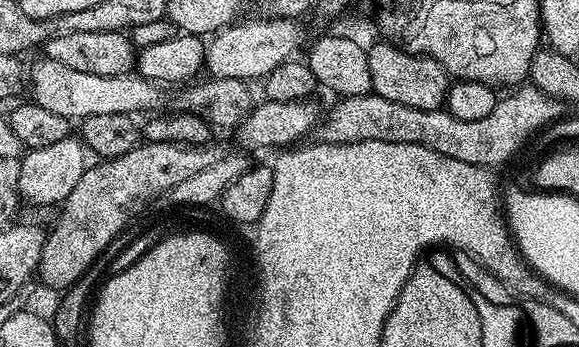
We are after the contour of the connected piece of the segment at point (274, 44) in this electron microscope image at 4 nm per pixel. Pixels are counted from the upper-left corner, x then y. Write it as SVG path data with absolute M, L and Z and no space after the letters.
M288 16L260 19L249 20L246 24L234 22L229 27L221 29L205 44L204 71L212 79L235 78L246 82L260 81L268 72L275 70L275 66L279 66L296 53L293 51L301 44L300 19Z

